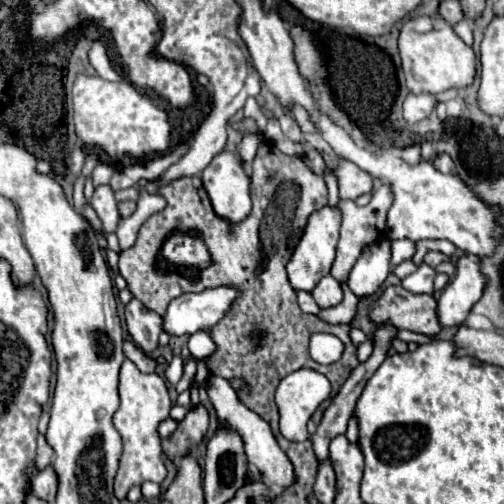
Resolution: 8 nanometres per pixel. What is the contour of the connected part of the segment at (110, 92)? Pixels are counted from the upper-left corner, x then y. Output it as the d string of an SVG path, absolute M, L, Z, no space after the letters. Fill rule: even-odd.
M80 72L74 82L74 124L78 140L84 146L100 148L108 158L130 156L138 160L144 154L164 154L170 148L172 128L168 114L130 82L108 82L98 74Z

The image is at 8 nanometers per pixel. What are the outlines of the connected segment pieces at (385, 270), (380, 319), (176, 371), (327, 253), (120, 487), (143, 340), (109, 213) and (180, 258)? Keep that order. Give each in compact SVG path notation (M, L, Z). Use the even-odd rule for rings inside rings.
M382 238L380 242L366 246L348 274L350 290L358 298L372 296L390 274L390 258L392 258L390 238Z
M388 286L384 292L370 302L368 318L376 326L394 326L396 330L410 330L426 336L440 332L436 318L434 296L412 294L402 286Z
M174 356L168 364L166 364L166 372L164 378L168 384L178 384L178 380L182 378L182 358Z
M324 206L322 210L314 212L308 218L304 234L302 234L294 254L292 254L292 260L286 266L288 280L290 280L294 290L310 292L320 282L322 276L330 274L332 260L334 260L334 254L336 254L336 244L338 244L338 232L340 232L340 210L338 208Z
M124 360L119 373L118 392L120 405L114 414L114 426L124 440L124 454L120 458L120 468L114 482L114 494L118 500L126 498L126 492L134 484L146 480L162 482L166 478L166 468L162 462L162 446L158 436L158 424L168 418L172 402L164 384L164 378L158 374L142 374L134 362Z
M132 298L126 304L126 326L132 336L132 342L148 356L152 356L158 348L158 336L162 332L162 318L144 308L144 304Z
M100 186L94 190L94 196L90 200L90 206L94 208L98 220L102 222L102 234L112 234L118 228L120 212L116 208L116 198L110 186Z
M172 232L162 244L162 256L176 268L206 268L212 264L212 256L204 240L182 232Z

